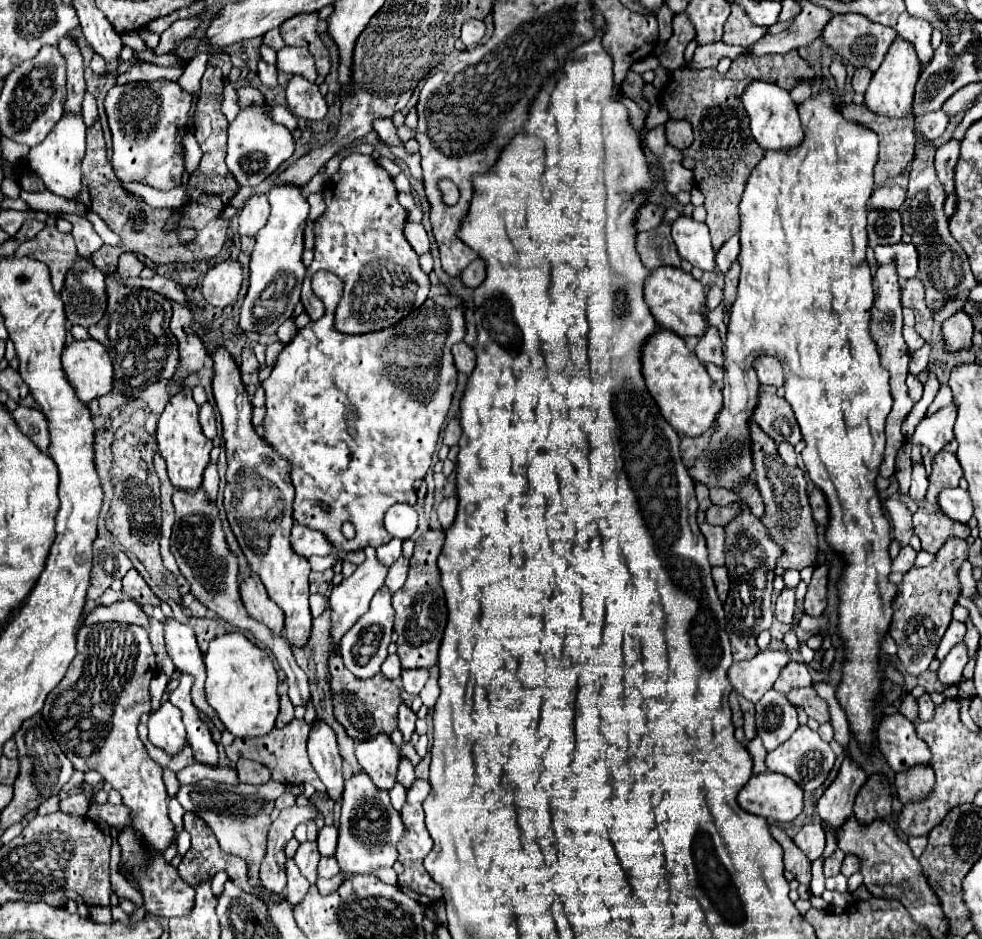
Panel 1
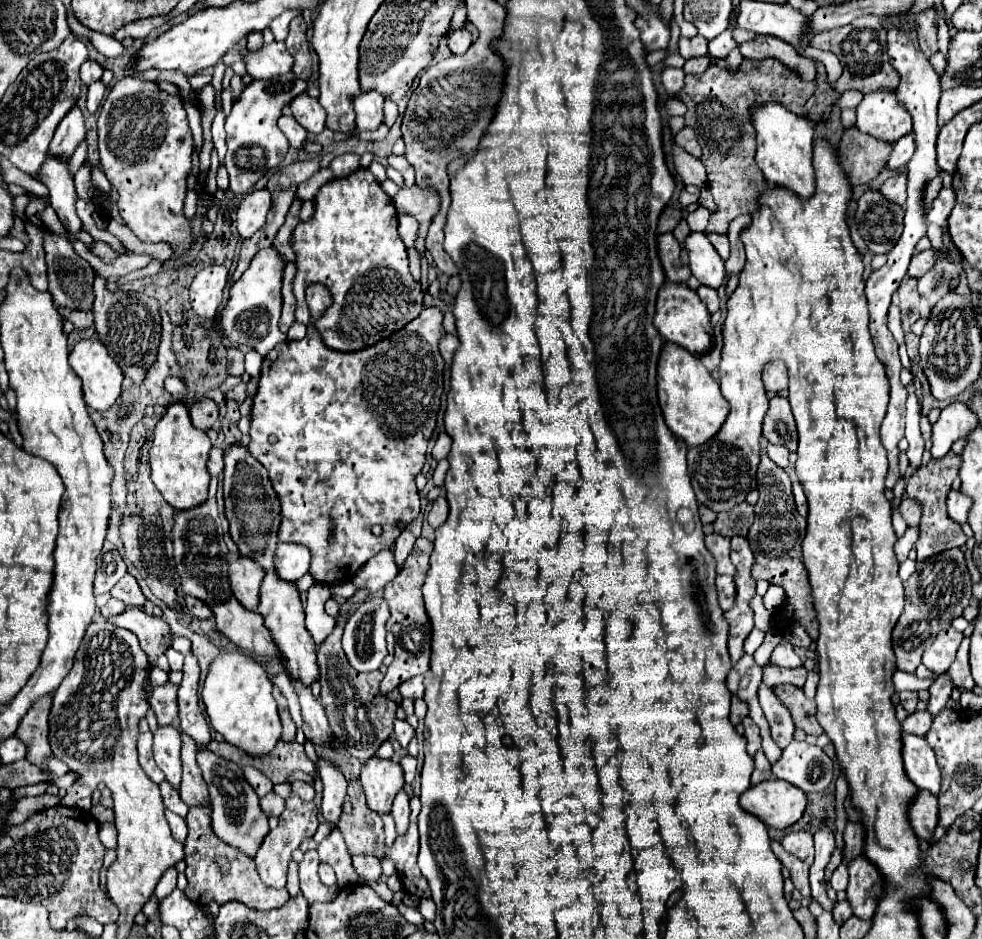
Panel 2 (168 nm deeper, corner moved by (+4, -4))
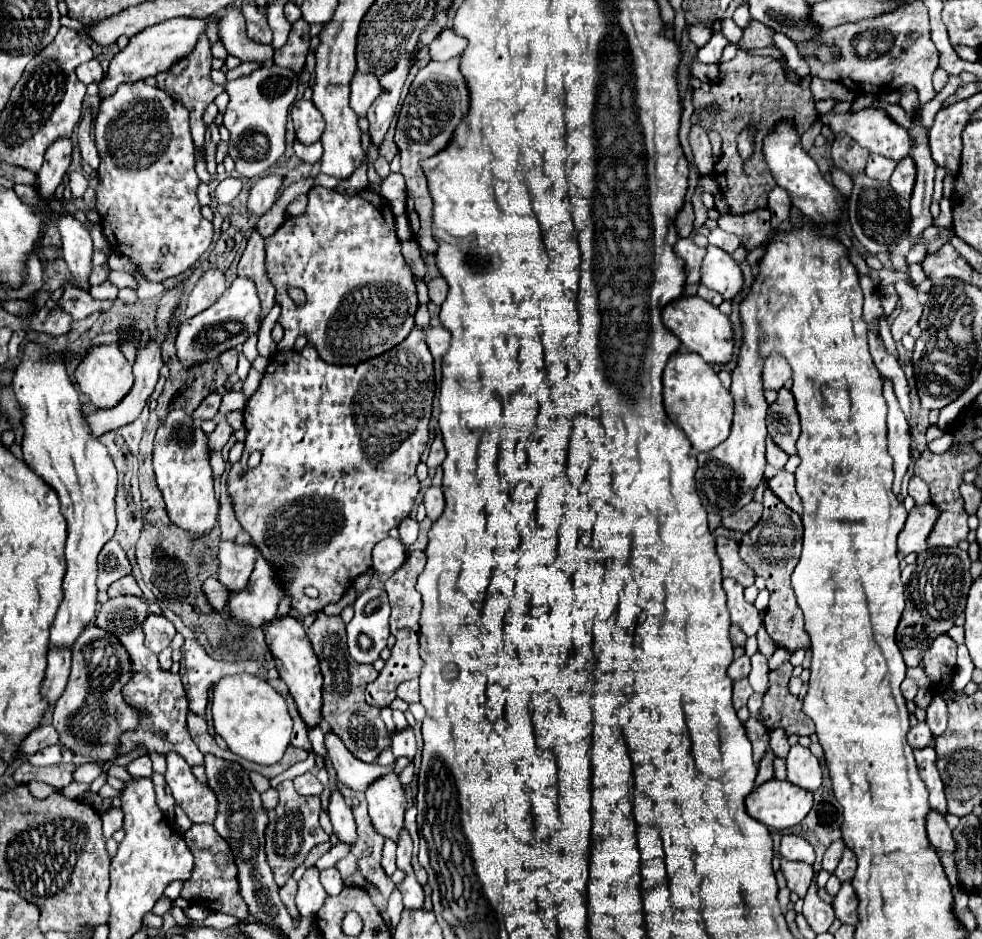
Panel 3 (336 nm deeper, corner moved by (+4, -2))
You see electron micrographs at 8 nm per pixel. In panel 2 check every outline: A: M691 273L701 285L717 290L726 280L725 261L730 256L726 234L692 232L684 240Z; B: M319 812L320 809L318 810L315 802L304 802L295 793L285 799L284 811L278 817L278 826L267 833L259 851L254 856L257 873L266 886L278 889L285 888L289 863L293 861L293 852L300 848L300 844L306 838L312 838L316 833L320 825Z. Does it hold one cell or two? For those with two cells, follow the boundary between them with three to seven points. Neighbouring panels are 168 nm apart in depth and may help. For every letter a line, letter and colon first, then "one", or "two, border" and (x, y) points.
A: two, border (706, 233), (708, 241), (724, 261)
B: one

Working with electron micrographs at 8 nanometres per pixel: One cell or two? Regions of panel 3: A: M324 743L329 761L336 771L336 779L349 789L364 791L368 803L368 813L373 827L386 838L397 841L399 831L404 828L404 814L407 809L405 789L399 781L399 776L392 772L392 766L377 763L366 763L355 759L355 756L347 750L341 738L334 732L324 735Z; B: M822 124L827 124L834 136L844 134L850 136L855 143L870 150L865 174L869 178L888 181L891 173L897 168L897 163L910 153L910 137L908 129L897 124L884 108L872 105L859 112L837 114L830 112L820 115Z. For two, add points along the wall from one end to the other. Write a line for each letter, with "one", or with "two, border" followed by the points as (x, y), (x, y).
A: two, border (391, 771), (375, 779), (364, 791)
B: two, border (870, 153), (880, 153), (897, 161)

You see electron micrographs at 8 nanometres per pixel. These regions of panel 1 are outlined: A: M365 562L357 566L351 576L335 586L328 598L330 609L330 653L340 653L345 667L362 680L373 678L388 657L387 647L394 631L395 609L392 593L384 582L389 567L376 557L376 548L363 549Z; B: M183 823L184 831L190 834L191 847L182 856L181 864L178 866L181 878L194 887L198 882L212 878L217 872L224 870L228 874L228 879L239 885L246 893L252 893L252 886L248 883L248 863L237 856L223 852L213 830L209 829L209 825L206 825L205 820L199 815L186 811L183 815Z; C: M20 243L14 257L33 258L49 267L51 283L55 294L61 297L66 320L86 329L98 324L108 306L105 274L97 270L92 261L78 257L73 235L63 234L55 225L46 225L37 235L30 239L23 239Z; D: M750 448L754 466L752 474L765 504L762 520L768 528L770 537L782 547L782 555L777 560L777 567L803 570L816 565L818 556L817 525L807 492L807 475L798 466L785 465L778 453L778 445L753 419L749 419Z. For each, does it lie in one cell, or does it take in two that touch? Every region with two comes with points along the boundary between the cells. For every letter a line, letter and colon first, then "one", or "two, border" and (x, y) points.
A: two, border (383, 586), (372, 596), (367, 611), (342, 636), (339, 647), (340, 652)
B: one
C: two, border (78, 257), (66, 273), (64, 286), (60, 290), (60, 294)
D: one

